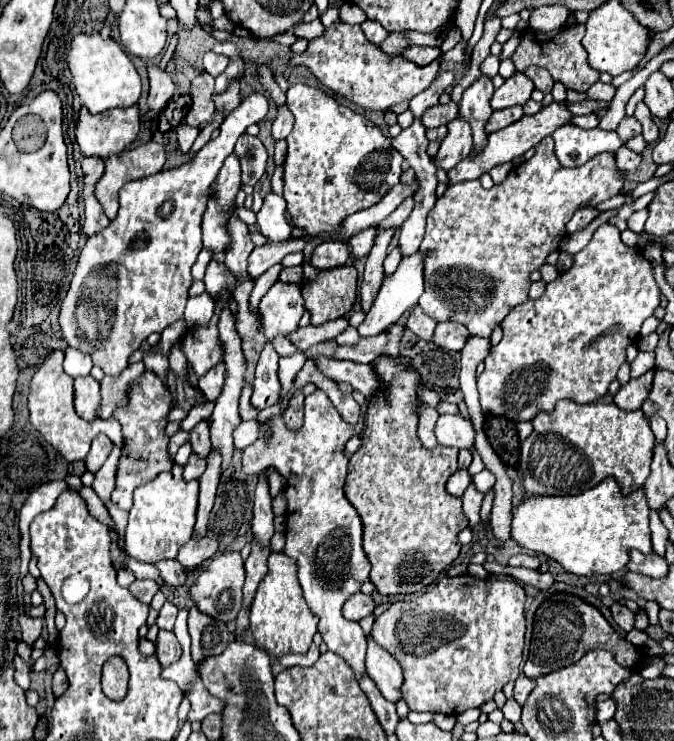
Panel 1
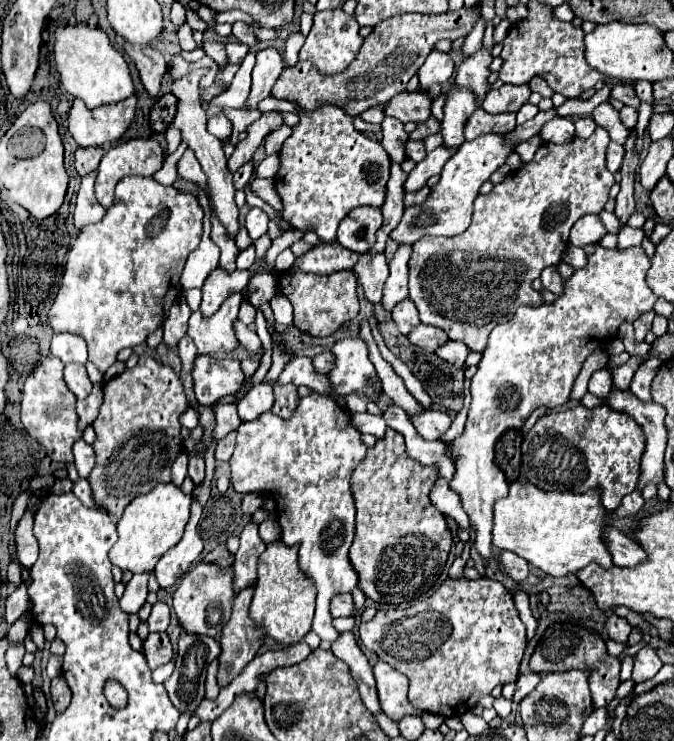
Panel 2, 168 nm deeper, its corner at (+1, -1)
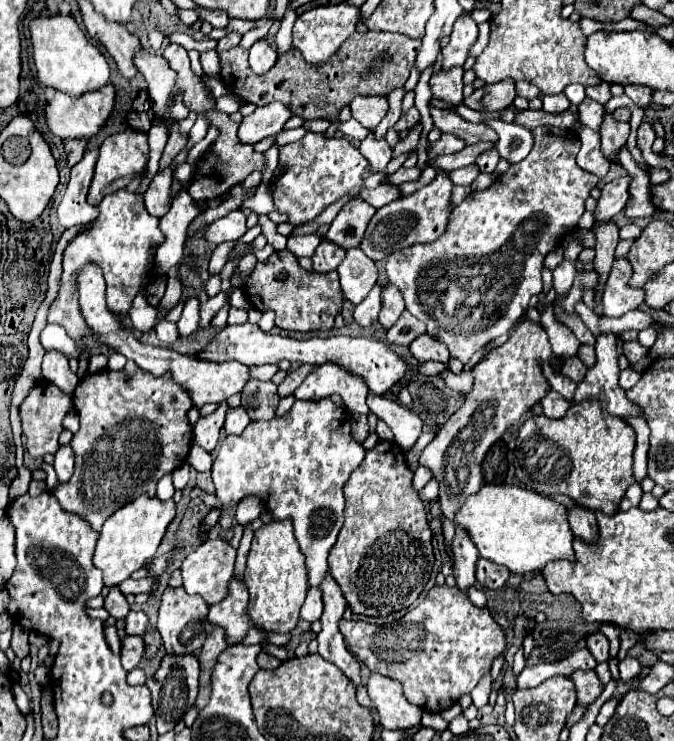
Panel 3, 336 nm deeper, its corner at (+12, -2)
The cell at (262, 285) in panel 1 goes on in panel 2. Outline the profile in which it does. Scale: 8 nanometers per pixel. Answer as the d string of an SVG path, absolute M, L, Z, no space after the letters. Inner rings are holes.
M243 301L241 311L239 311L239 321L245 325L251 325L255 321L255 315L257 315L257 309L249 301Z

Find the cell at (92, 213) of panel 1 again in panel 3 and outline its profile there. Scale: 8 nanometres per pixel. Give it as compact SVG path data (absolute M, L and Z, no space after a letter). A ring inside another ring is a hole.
M90 150L82 156L78 164L72 166L68 188L58 206L58 220L64 228L72 228L76 224L88 224L98 218L98 208L86 202L96 160L98 160L98 150Z

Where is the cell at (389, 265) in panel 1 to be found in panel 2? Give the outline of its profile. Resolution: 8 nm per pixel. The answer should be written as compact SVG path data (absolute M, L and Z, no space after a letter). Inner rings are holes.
M363 253L353 271L357 273L359 283L365 289L365 297L371 303L381 303L381 299L383 299L383 285L385 285L387 277L389 277L389 265L387 265L385 255L369 257L367 253Z

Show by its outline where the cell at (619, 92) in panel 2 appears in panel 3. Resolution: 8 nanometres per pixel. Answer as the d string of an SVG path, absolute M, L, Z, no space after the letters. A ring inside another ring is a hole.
M602 82L600 86L590 86L590 88L586 88L586 96L590 96L590 98L594 98L596 102L600 102L600 104L606 104L608 100L610 100L610 84L606 84L606 82Z

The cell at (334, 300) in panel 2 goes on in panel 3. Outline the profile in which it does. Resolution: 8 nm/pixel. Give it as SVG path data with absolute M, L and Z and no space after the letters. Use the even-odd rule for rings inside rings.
M278 250L266 262L258 262L248 276L244 292L256 310L276 312L276 326L298 332L330 330L334 326L334 316L340 314L344 302L336 272L310 274L300 268L298 258L292 258L288 250Z

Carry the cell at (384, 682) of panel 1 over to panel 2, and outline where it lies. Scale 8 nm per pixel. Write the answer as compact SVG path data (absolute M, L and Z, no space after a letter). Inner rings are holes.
M377 661L373 667L373 673L377 679L381 709L389 719L399 721L403 715L419 715L419 711L413 709L407 701L409 679L403 673L393 669L385 661Z

